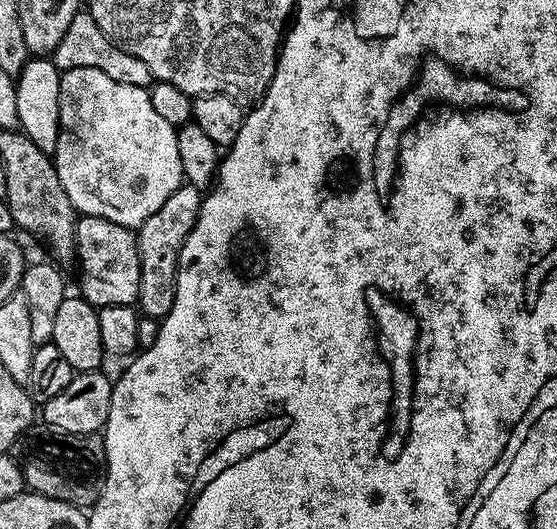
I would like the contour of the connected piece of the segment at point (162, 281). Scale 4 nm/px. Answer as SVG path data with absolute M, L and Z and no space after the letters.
M187 184L179 186L166 199L166 204L162 204L162 208L158 208L158 212L154 212L154 216L150 216L150 220L143 222L135 231L140 267L142 268L138 306L143 317L159 320L165 318L170 312L170 308L174 304L176 265L180 249L186 236L190 236L190 232L194 228L200 206L203 203L204 194L196 186Z

